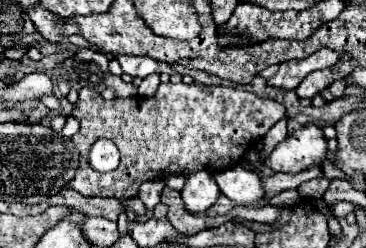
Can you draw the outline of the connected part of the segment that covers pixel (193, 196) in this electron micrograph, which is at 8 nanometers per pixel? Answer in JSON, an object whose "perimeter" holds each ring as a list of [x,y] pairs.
{"perimeter":[[[202,170],[186,178],[186,186],[182,190],[182,202],[188,212],[192,214],[206,212],[218,200],[218,196],[220,196],[220,188],[212,174]]]}

